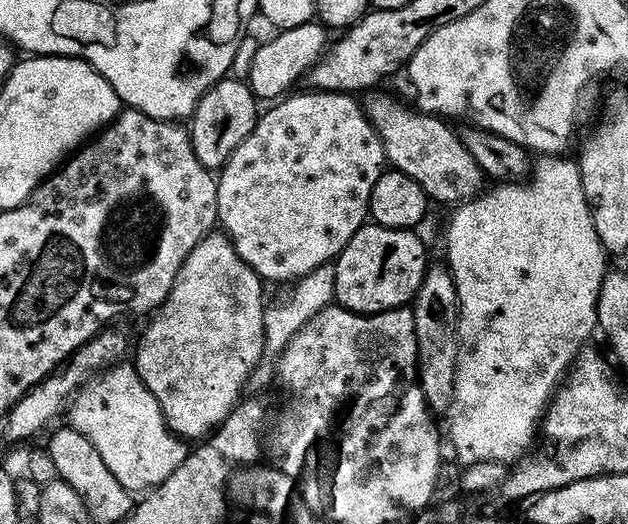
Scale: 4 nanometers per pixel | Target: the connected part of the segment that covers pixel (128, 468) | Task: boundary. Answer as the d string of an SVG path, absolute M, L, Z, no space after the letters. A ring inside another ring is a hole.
M117 364L88 379L86 385L71 399L70 409L67 411L71 429L77 435L90 440L92 449L102 456L102 464L111 472L112 478L122 488L129 492L147 492L160 486L178 468L182 454L176 451L177 435L172 432L160 410L156 397L149 392L146 384L140 379L135 365Z

